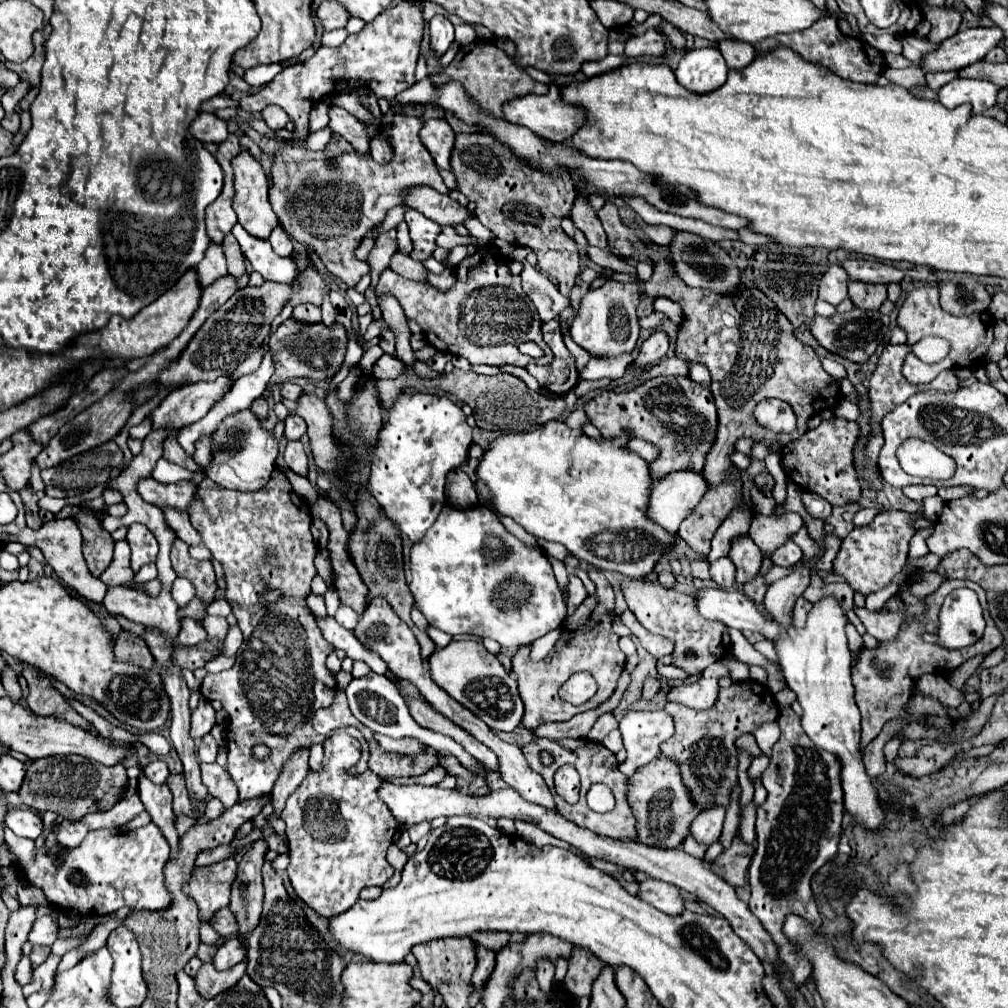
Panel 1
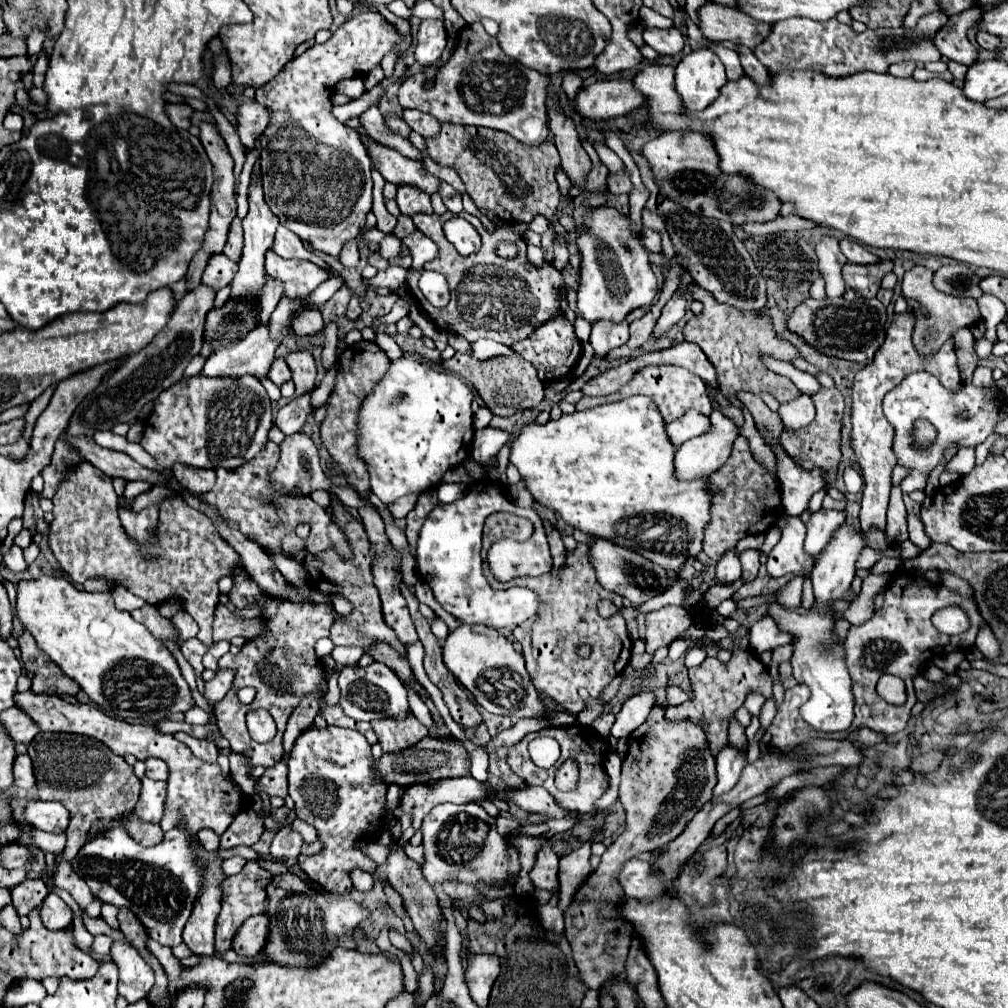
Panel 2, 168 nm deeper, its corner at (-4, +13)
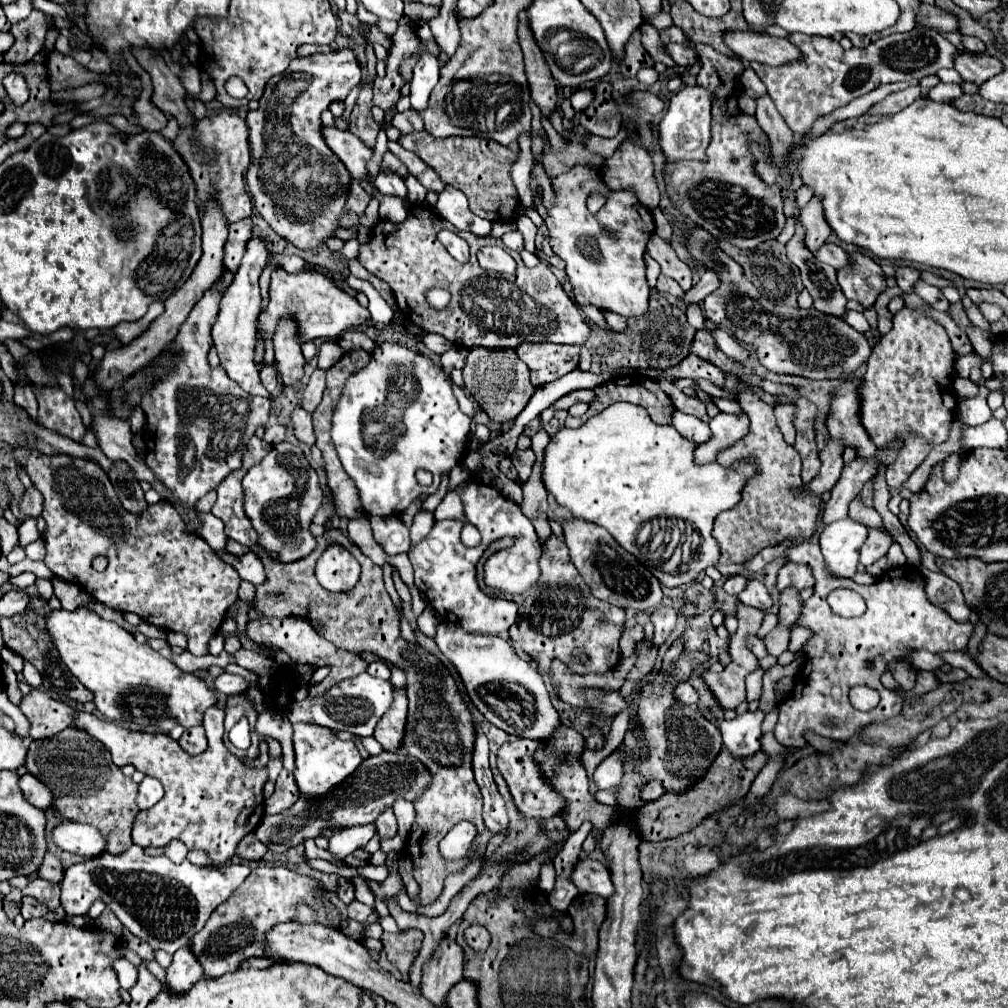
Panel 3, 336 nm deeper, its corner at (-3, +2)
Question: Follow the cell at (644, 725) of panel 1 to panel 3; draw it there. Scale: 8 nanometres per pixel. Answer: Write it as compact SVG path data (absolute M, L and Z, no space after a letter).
M684 683L680 685L680 689L676 689L676 699L684 705L692 705L692 703L698 703L698 693L690 683Z

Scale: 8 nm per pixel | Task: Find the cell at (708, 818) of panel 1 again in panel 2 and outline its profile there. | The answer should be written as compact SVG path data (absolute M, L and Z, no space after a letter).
M731 744L725 746L725 750L717 754L717 786L713 788L713 794L717 796L729 792L737 784L745 764L747 758L741 752L737 752Z

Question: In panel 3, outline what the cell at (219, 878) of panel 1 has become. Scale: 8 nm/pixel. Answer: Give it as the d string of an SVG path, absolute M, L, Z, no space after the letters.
M186 945L174 953L172 965L166 969L164 989L172 995L184 995L200 979L202 979L200 963L196 961L196 957L192 957L192 951Z

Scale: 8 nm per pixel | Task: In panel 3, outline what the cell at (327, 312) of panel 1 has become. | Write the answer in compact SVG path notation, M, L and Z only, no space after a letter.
M316 369L316 371L312 373L312 377L310 377L304 393L302 393L302 409L306 409L308 413L312 413L312 411L318 407L318 403L322 401L322 393L324 393L324 389L326 389L324 377L326 377L326 371Z

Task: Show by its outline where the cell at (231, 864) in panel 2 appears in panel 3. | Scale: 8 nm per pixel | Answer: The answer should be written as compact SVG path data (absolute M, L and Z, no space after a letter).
M134 845L128 851L120 855L106 853L104 857L98 857L96 861L82 861L78 865L72 865L66 869L66 877L62 881L62 905L66 909L66 915L86 915L94 899L102 899L122 921L124 927L128 927L136 937L150 943L152 949L162 949L166 953L174 953L180 947L184 947L194 933L198 933L212 911L224 903L250 875L250 867L242 863L230 863L224 867L198 867L190 861L182 861L180 865L172 863L166 855L150 857L144 853L142 847Z

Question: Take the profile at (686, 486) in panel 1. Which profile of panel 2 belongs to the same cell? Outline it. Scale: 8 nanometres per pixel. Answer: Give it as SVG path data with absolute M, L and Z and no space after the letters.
M713 406L713 412L711 412L711 432L703 434L703 436L697 436L697 438L691 438L687 440L685 444L681 444L675 452L675 478L679 482L691 482L691 480L699 480L699 478L709 478L713 472L717 472L731 456L731 446L733 446L733 440L737 438L739 434L739 428L733 424L733 420L729 420L723 412L721 412L721 406Z

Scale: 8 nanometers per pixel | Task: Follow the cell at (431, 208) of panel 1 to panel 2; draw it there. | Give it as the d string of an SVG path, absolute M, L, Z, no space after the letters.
M361 134L361 138L369 150L373 164L377 166L377 170L383 174L383 178L387 182L393 182L395 186L417 186L419 190L423 190L427 194L439 192L441 180L435 178L433 174L429 174L421 166L421 162L409 160L393 148L385 148L377 142L369 142L369 138L365 134Z

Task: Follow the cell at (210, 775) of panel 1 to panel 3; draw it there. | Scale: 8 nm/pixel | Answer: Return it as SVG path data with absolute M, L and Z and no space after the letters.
M190 727L184 731L184 735L180 737L180 747L190 753L190 755L200 755L204 753L208 741L206 741L206 735L204 735L204 727Z

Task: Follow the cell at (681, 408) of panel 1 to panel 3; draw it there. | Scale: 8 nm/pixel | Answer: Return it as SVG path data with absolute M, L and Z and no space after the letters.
M626 375L610 379L598 387L594 387L594 401L590 403L590 409L582 417L566 417L566 427L580 427L584 425L592 415L598 415L604 407L616 403L616 401L628 401L634 405L640 405L648 411L650 419L656 423L672 423L674 403L672 399L660 389L660 385L648 377L642 375Z

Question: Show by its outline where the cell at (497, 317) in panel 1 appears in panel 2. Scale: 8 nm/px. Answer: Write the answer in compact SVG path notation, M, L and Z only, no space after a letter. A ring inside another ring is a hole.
M462 210L455 216L471 222L477 228L477 232L483 238L483 246L479 252L475 252L471 256L461 256L461 254L457 254L455 246L443 236L443 222L449 220L450 215L451 212L447 211L444 216L437 216L437 214L413 216L413 220L421 220L421 232L427 234L431 240L435 240L439 246L439 256L435 260L427 262L425 270L435 270L445 276L449 290L451 290L451 300L445 308L435 308L431 302L427 302L423 292L417 286L419 272L413 272L409 276L409 290L415 296L415 300L419 302L419 306L427 312L427 316L441 330L459 334L459 336L467 338L469 342L475 342L479 338L489 338L489 340L511 346L513 342L519 342L519 338L521 340L527 338L521 328L529 328L529 322L537 328L541 322L545 322L547 318L557 316L561 312L557 294L555 294L555 290L559 286L563 286L561 272L553 266L535 268L533 264L529 264L525 258L523 238L511 234L509 230L497 230L497 232L489 234L483 230L483 224L479 218ZM501 240L515 240L515 246L517 246L515 258L507 260L497 254L497 244ZM519 330L521 330L521 334L519 334Z

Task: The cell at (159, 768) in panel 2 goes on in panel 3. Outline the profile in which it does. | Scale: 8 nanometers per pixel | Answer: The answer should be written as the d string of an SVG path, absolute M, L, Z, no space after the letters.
M144 777L144 781L140 783L138 797L136 797L138 809L140 809L140 811L150 809L150 807L154 807L162 797L164 797L164 789L162 789L162 785L160 785L154 777Z

